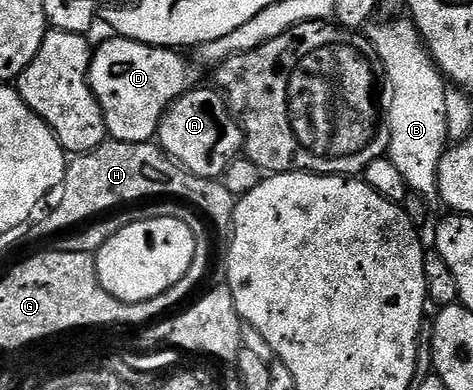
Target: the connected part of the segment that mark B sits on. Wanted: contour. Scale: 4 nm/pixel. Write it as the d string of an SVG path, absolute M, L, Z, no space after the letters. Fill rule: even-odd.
M411 20L388 21L385 25L372 23L367 26L366 36L376 49L380 60L383 80L388 85L388 105L386 101L386 124L388 126L387 156L398 167L402 179L406 179L409 190L428 201L439 198L438 163L450 142L446 131L446 78L428 54L428 48L420 40L420 33Z

